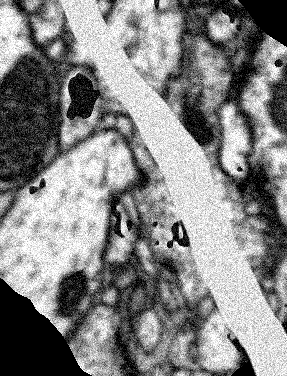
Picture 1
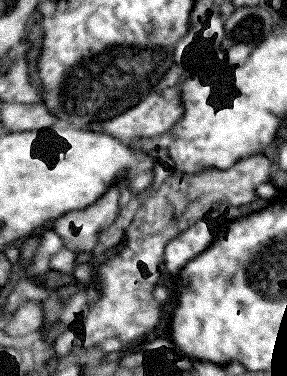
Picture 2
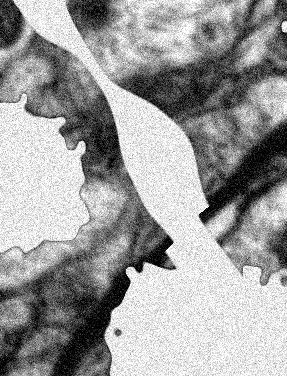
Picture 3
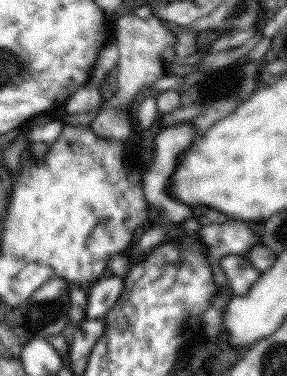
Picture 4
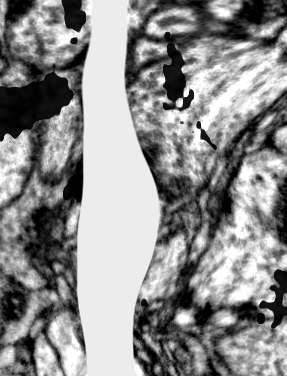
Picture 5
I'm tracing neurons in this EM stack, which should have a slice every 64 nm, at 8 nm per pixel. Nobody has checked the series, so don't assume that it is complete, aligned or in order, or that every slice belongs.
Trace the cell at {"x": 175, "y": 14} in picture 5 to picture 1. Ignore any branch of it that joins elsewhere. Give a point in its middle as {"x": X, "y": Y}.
{"x": 47, "y": 10}

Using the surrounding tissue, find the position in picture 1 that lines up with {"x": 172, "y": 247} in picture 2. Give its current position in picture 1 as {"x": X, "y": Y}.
{"x": 223, "y": 160}

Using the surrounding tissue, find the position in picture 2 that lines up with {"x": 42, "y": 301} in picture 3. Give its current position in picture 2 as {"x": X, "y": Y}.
{"x": 17, "y": 257}

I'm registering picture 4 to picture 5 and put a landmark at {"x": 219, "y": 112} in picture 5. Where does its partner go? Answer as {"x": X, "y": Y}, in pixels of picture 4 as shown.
{"x": 61, "y": 187}

